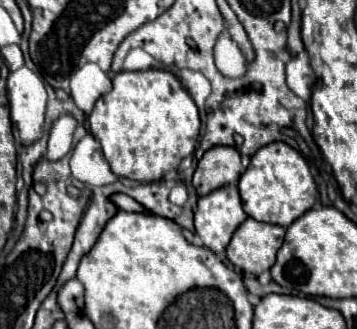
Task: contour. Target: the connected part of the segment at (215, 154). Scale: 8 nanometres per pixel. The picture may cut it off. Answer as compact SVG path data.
M213 147L209 149L193 175L193 187L199 197L209 195L215 189L221 189L225 185L235 183L243 173L241 157L235 147Z

